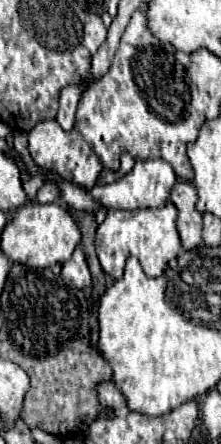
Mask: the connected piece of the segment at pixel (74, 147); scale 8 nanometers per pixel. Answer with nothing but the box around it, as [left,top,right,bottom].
[28,121,104,187]

